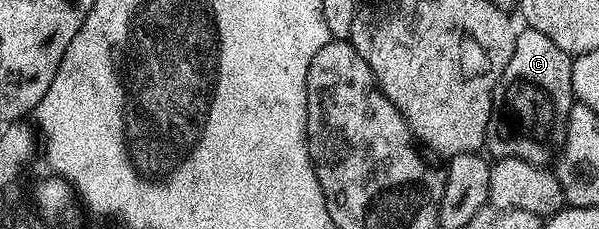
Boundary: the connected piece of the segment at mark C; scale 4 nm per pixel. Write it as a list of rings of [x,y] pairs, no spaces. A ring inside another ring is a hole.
[[[524,26],[515,36],[513,57],[495,87],[485,151],[495,159],[520,159],[547,165],[558,156],[567,132],[569,109],[577,102],[573,93],[572,56],[557,49],[545,33]]]

